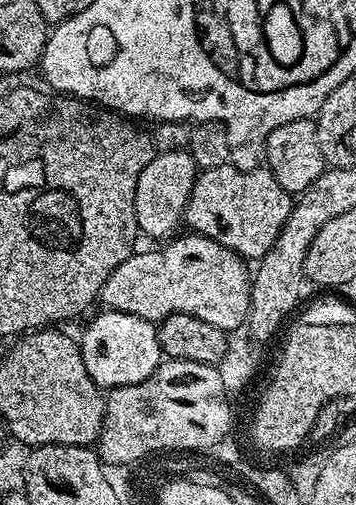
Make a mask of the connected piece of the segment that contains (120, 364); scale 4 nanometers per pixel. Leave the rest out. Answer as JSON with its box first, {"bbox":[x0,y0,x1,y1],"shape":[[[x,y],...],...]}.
{"bbox":[80,309,164,388],"shape":[[[103,309],[86,326],[80,337],[84,368],[96,385],[103,388],[138,384],[148,380],[164,361],[155,323],[140,316]]]}

